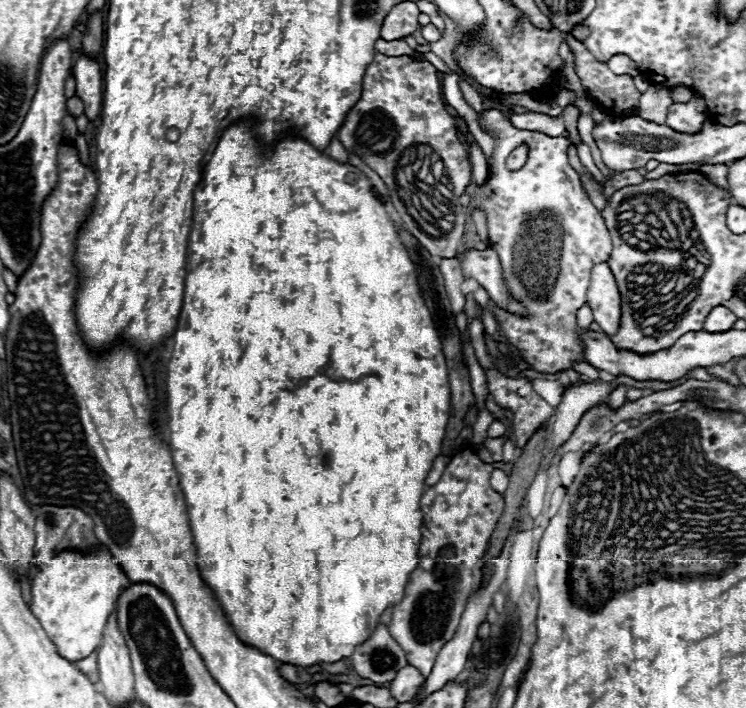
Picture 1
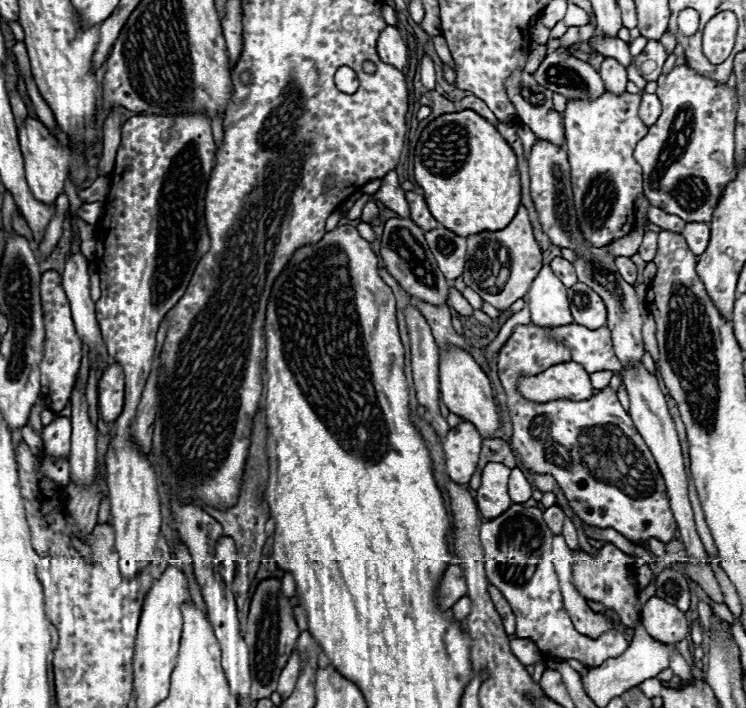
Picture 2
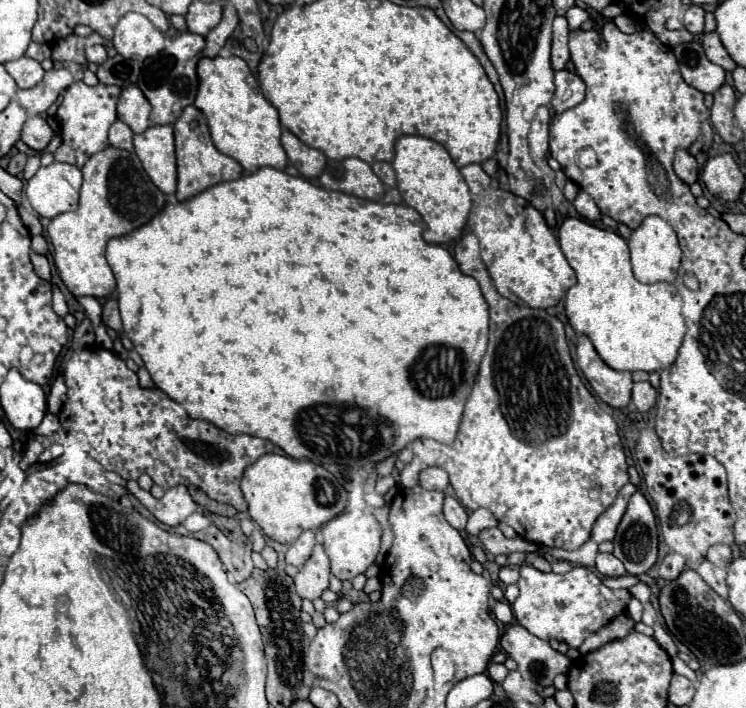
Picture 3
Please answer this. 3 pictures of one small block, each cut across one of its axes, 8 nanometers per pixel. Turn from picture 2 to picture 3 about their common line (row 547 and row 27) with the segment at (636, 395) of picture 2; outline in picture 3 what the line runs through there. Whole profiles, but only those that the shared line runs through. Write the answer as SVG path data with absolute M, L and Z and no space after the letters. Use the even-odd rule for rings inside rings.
M690 6L686 12L684 12L684 28L692 34L702 34L702 28L704 28L704 10L702 6Z

